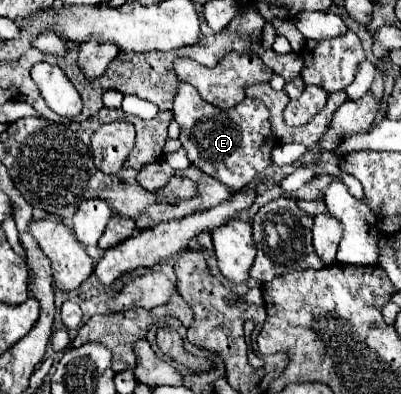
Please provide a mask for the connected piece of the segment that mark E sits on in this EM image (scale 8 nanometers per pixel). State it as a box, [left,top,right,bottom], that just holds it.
[172,80,276,190]

